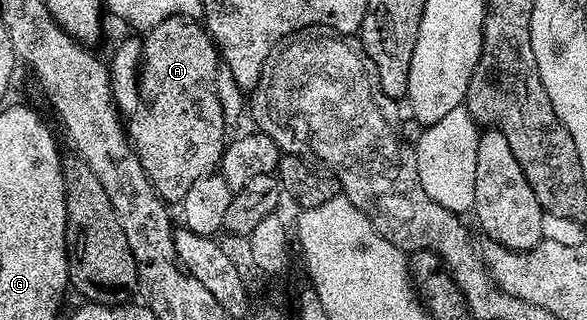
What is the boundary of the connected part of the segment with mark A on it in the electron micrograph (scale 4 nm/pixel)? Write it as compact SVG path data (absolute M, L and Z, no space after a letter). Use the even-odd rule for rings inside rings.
M187 16L166 18L166 22L158 22L158 26L147 29L145 36L148 37L142 40L144 60L140 64L140 101L138 110L127 117L126 135L161 200L179 202L198 178L211 176L217 171L220 156L224 153L226 121L216 85L216 74L222 67L222 60L208 29Z

